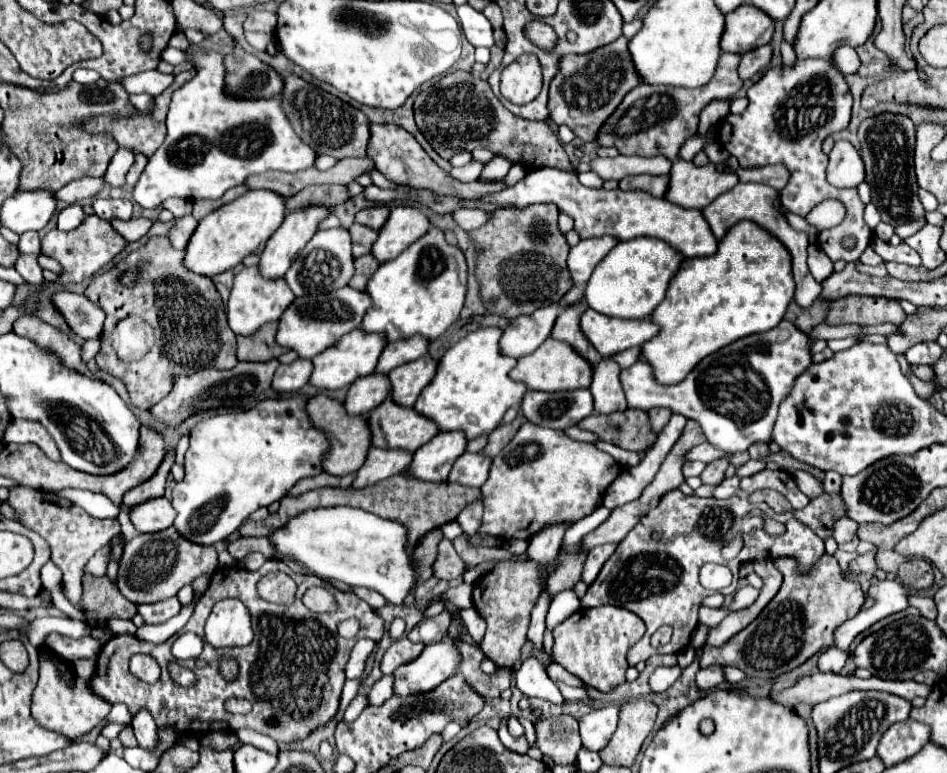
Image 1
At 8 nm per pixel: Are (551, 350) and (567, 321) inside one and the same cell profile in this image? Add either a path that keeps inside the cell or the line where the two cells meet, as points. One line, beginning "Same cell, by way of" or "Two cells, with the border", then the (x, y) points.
Two cells, with the border (551, 336), (553, 339), (558, 340), (558, 342), (569, 344), (578, 354), (582, 355), (582, 358), (587, 359), (590, 366), (594, 368)

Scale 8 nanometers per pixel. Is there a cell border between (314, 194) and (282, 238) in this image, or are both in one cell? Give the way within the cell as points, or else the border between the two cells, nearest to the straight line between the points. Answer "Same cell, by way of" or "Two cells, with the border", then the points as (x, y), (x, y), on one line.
Two cells, with the border (286, 214), (289, 214), (291, 211), (302, 209), (303, 207), (308, 206), (325, 206), (328, 208), (334, 208)

